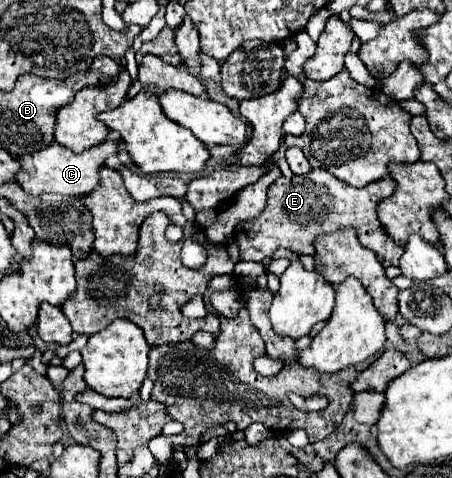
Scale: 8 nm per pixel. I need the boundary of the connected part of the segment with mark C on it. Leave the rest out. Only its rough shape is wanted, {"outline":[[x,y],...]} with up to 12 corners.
{"outline":[[116,141],[84,153],[64,145],[18,157],[32,195],[92,193]]}

